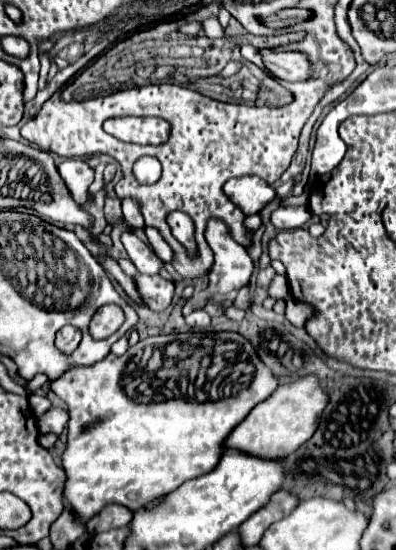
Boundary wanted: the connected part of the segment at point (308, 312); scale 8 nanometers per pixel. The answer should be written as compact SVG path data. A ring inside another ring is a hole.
M293 298L286 302L285 316L294 327L304 327L314 313L316 311L312 307Z

